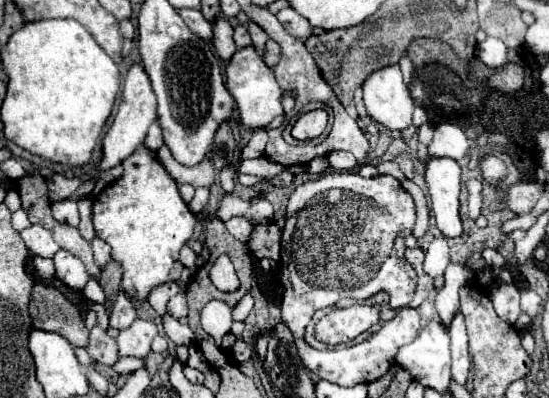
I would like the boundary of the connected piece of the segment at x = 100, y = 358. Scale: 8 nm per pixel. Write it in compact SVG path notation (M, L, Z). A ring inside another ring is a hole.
M93 303L91 309L97 311L97 325L91 329L87 353L89 353L91 359L97 361L97 363L115 365L117 359L119 359L119 353L117 353L117 341L107 335L109 315L105 313L105 307L103 307L103 305L97 305L97 303Z

